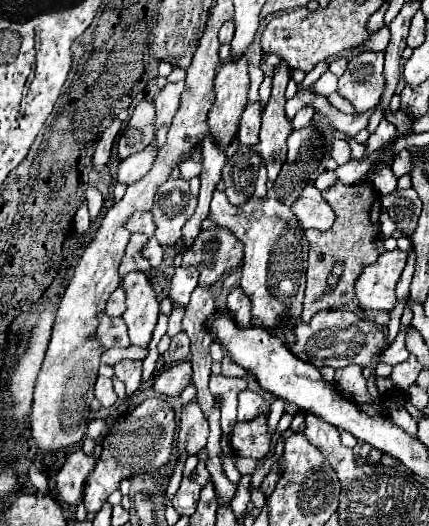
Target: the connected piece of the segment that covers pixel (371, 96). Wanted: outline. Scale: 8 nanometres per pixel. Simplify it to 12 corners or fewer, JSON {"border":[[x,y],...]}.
{"border":[[363,52],[339,78],[357,112],[379,104],[383,52]]}

